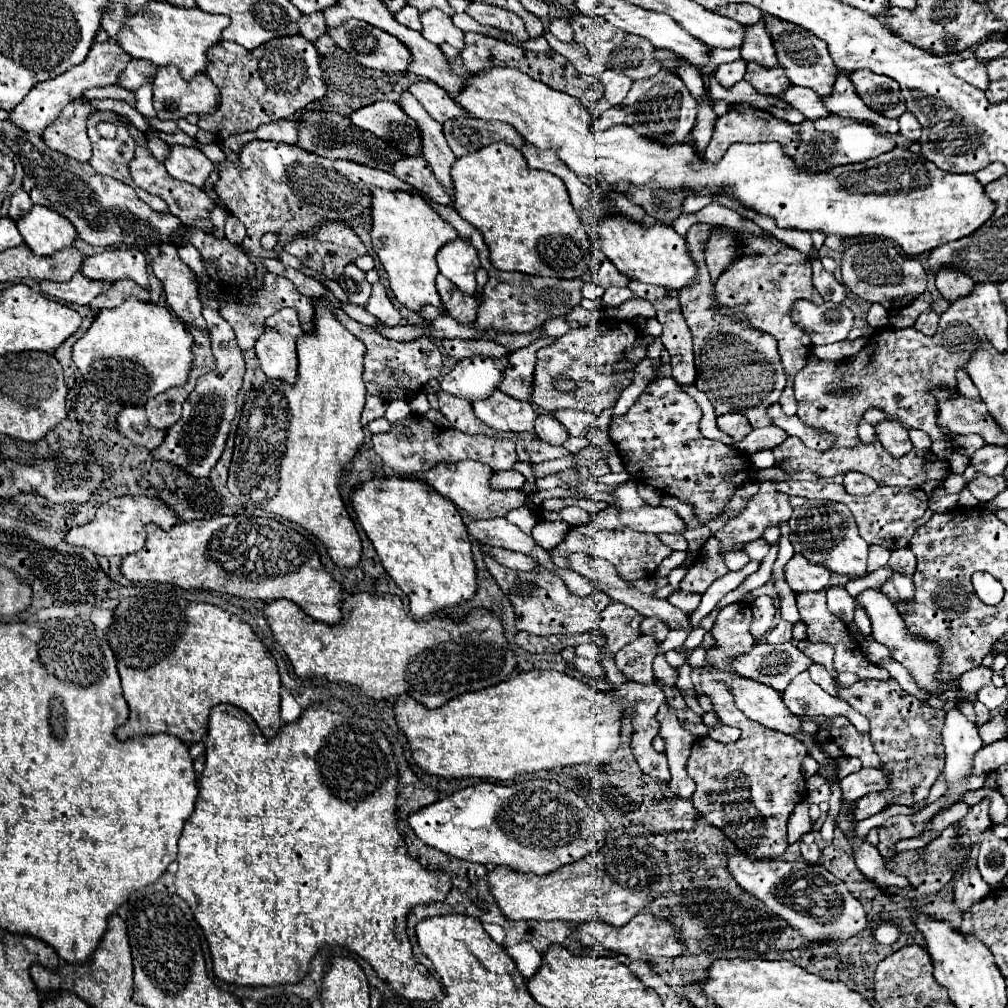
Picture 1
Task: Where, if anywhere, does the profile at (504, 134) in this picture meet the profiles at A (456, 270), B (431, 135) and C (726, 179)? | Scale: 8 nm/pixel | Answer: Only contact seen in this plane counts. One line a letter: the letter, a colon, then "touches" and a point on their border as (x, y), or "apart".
A: apart
B: touches (447, 142)
C: touches (505, 123)

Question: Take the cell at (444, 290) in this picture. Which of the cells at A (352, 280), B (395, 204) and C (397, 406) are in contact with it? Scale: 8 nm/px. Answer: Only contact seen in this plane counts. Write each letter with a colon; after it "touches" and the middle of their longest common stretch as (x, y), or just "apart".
A: apart
B: touches (438, 293)
C: apart

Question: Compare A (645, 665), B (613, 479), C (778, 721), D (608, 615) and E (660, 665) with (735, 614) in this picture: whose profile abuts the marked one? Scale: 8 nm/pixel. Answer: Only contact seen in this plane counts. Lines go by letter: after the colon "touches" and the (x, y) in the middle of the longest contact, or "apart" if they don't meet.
A: apart
B: apart
C: touches (717, 666)
D: apart
E: apart

